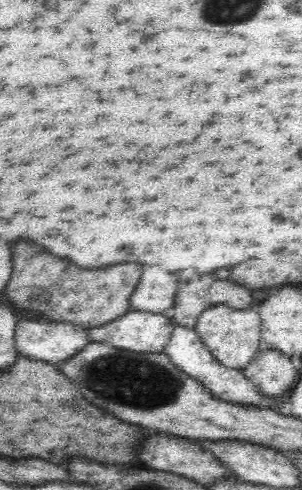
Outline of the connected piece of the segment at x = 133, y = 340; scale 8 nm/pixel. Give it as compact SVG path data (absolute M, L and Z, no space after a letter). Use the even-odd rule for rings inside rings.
M131 310L117 320L88 328L88 340L139 353L162 353L170 340L172 322L162 314Z

